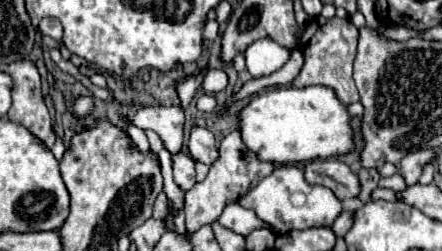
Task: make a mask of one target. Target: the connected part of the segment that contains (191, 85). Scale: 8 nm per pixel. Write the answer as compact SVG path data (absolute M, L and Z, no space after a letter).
M207 68L205 70L199 70L195 74L187 74L187 76L181 76L177 82L175 82L175 90L179 94L179 100L181 100L181 106L187 108L191 98L195 96L195 92L201 88L203 84L203 78L207 74Z

